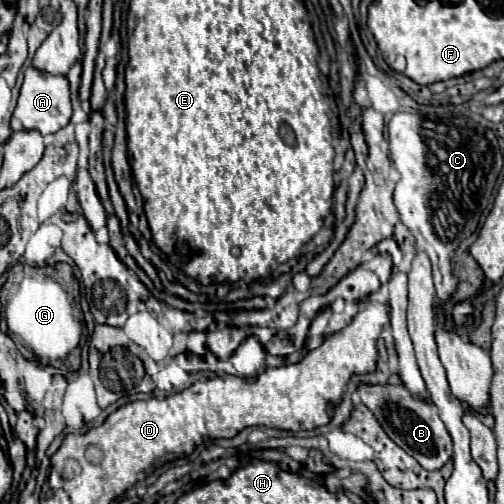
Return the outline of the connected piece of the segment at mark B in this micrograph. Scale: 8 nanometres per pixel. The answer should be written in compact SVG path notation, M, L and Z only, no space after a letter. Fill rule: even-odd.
M360 386L358 394L362 402L372 410L372 414L382 424L384 432L410 456L414 456L426 470L438 470L452 458L452 442L448 430L438 418L438 410L426 402L414 402L404 386Z

